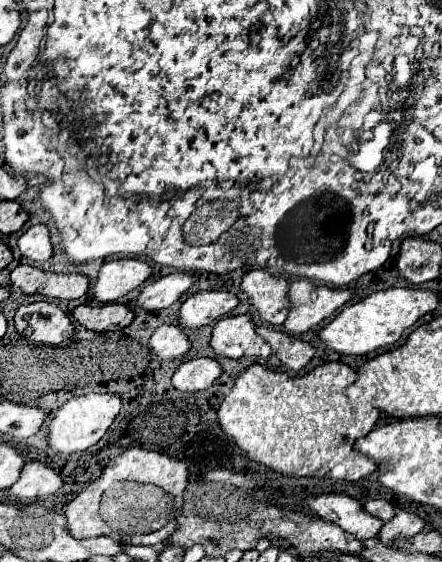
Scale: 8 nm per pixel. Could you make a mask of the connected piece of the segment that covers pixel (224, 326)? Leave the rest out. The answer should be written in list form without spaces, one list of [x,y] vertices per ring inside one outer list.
[[[251,315],[221,319],[213,329],[211,347],[221,357],[255,357],[259,363],[265,363],[273,353],[273,349],[257,335]]]

